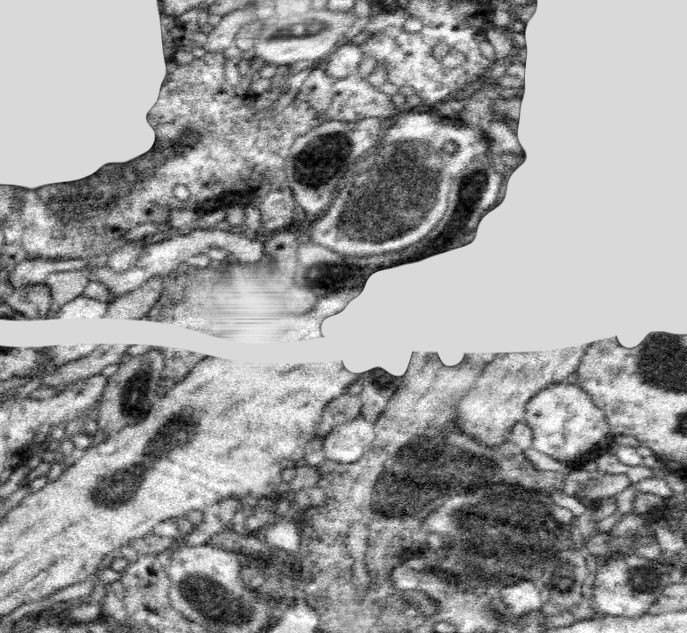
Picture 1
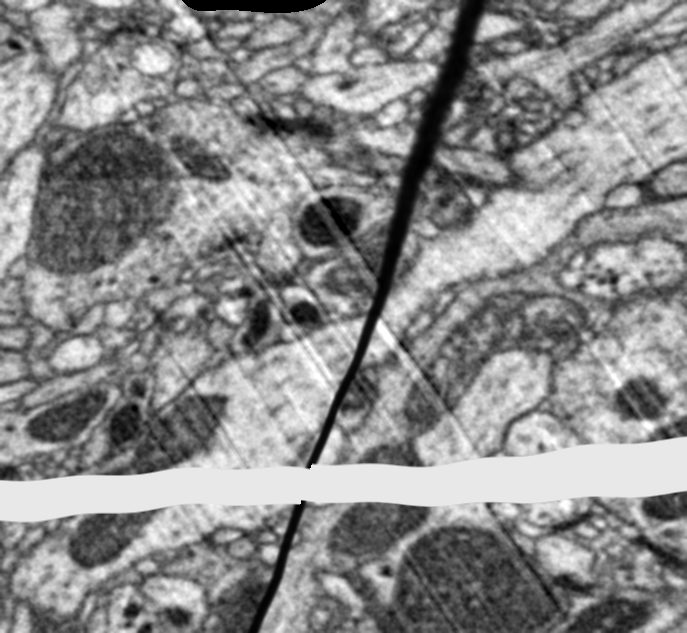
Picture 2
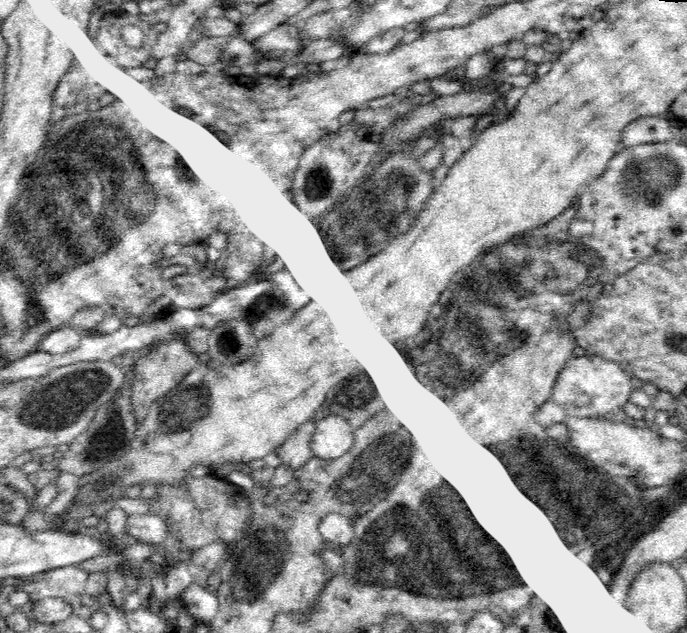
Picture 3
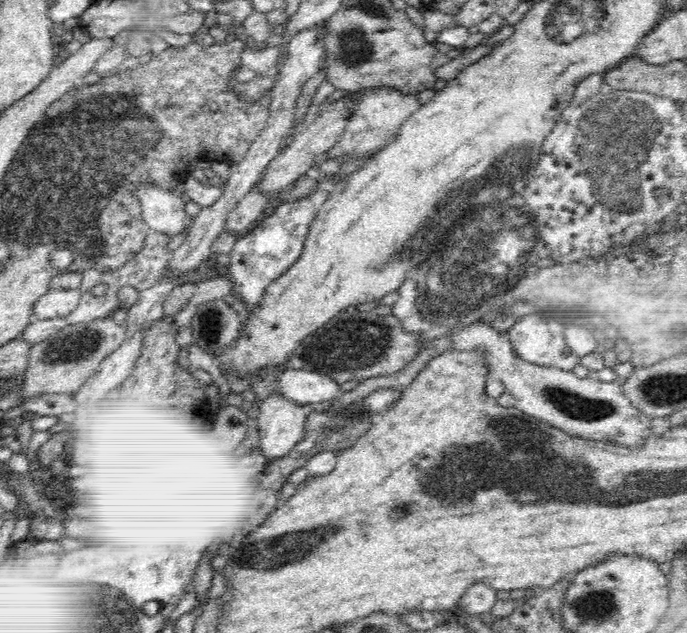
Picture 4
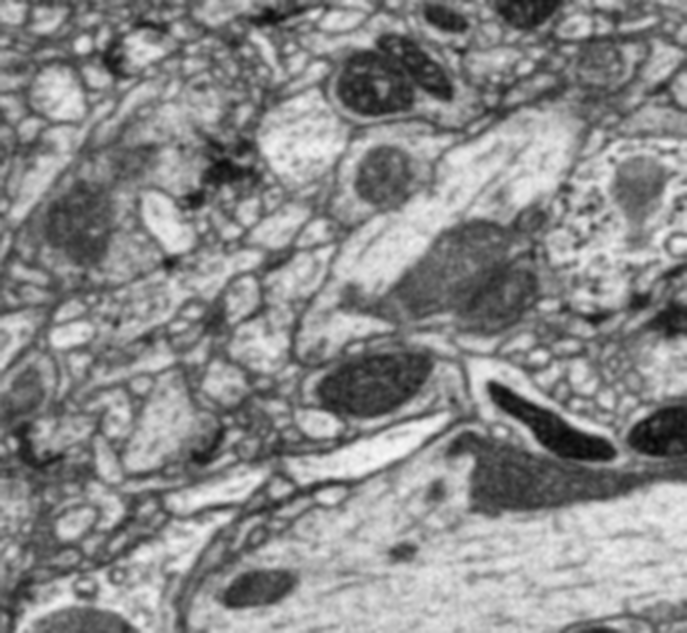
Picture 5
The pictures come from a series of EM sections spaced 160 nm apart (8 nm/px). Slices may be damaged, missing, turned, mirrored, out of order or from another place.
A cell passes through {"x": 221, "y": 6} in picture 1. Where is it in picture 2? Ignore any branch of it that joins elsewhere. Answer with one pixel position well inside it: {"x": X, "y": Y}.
{"x": 283, "y": 32}

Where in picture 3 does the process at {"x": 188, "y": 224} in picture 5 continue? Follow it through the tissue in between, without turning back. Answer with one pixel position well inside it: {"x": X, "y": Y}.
{"x": 187, "y": 291}

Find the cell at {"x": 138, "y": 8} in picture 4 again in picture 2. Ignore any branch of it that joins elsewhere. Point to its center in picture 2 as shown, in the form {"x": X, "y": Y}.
{"x": 109, "y": 86}

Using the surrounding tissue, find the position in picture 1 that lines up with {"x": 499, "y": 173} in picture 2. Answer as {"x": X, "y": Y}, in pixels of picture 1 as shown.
{"x": 512, "y": 106}

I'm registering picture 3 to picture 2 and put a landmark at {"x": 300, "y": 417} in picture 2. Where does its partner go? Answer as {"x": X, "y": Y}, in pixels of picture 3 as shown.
{"x": 292, "y": 404}

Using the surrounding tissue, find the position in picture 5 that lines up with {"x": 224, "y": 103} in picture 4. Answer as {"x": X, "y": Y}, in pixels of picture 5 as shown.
{"x": 249, "y": 138}

